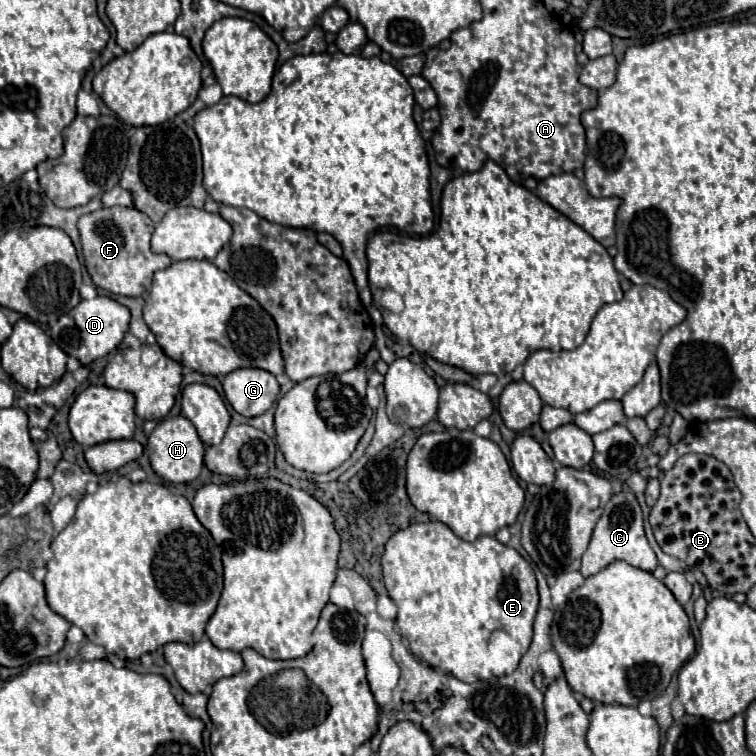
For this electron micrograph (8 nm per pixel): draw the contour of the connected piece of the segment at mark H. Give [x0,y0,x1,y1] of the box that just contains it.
[146,416,204,482]

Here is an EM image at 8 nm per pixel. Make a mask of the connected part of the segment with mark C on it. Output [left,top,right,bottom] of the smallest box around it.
[580,492,658,578]

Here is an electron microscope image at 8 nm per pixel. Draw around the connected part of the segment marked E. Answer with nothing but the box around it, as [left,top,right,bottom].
[382,522,538,682]

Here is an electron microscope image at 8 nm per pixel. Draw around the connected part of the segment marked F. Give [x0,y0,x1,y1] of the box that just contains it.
[78,208,172,296]

